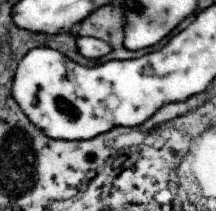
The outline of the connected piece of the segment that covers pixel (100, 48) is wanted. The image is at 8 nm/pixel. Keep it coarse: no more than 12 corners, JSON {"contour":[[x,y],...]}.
{"contour":[[77,38],[83,58],[101,58],[109,46],[96,38]]}

